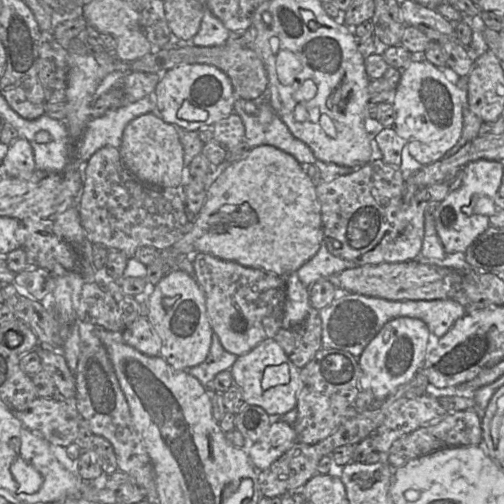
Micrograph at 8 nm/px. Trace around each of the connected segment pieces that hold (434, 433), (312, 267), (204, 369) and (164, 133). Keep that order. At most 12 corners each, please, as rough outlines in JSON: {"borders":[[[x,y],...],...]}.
{"borders":[[[476,409],[447,414],[397,440],[395,470],[439,450],[483,446]],[[324,241],[297,271],[308,288],[355,267],[332,255]],[[213,332],[205,361],[188,371],[208,388],[237,356]],[[153,113],[125,128],[124,166],[160,188],[183,182],[175,127]]]}

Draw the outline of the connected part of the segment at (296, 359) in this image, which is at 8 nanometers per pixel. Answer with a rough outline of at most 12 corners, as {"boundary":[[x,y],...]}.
{"boundary":[[320,311],[275,340],[302,369],[322,348]]}

